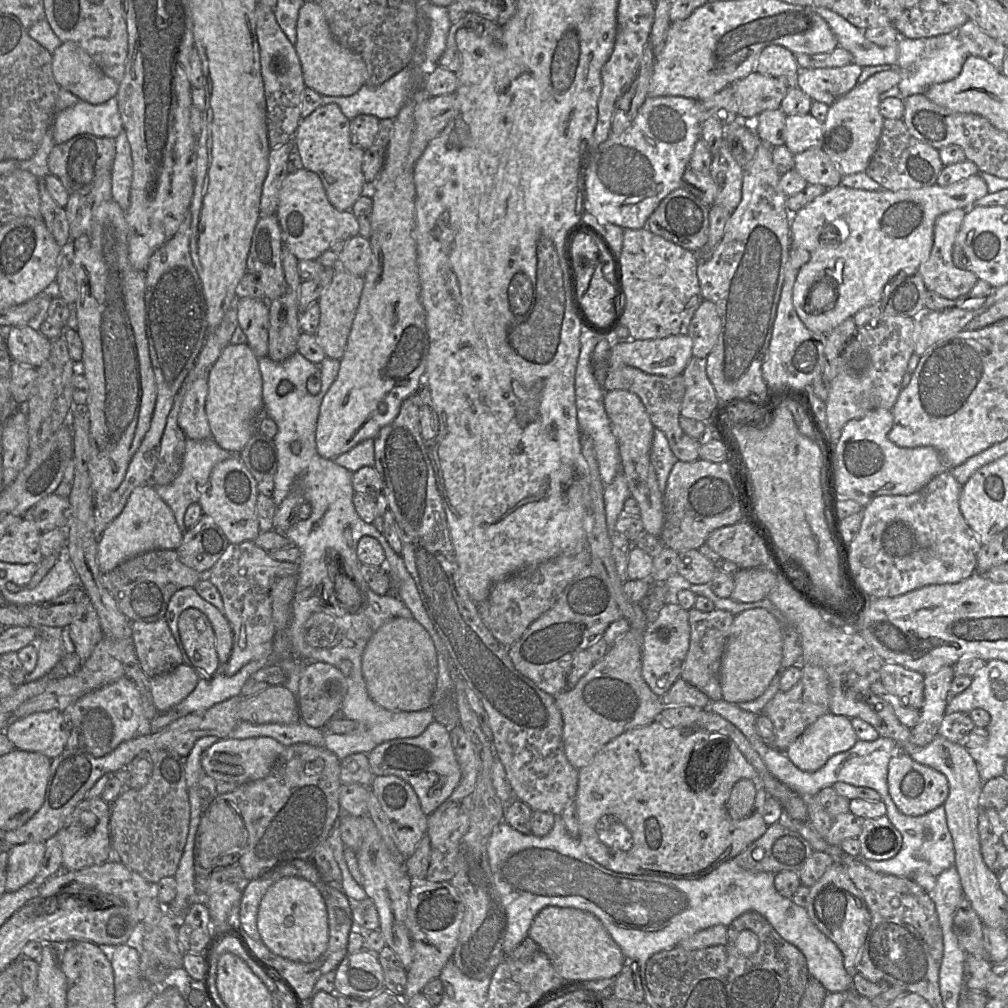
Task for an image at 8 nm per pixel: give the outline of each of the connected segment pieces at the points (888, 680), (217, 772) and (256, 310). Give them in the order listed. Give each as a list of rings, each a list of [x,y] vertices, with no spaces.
[[[885,662],[880,681],[906,706],[920,710],[924,700],[924,675],[902,665]]]
[[[267,737],[249,739],[220,739],[209,747],[201,756],[203,772],[217,782],[241,785],[264,778],[283,752],[284,746]]]
[[[239,297],[237,320],[247,337],[247,344],[257,358],[268,355],[269,303],[251,297]]]

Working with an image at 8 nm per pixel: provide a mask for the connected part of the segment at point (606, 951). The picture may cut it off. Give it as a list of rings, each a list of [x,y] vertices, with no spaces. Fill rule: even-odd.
[[[547,906],[533,919],[528,935],[549,958],[557,973],[578,985],[583,985],[582,981],[616,977],[625,962],[620,947],[601,921],[584,910]]]

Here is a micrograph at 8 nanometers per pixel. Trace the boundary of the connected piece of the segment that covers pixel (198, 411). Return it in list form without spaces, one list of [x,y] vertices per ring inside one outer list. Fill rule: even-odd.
[[[207,376],[197,379],[186,392],[180,412],[178,425],[186,438],[204,440],[212,437],[205,413],[208,394]]]

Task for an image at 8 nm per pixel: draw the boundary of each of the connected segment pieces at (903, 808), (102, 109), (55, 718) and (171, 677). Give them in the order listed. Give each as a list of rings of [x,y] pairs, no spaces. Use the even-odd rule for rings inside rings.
[[[896,752],[891,758],[887,782],[889,794],[896,807],[907,816],[922,816],[933,811],[944,804],[949,794],[948,781],[944,774],[917,763],[902,752]]]
[[[117,97],[99,105],[78,101],[58,112],[52,123],[55,145],[63,144],[81,134],[115,139],[123,130]]]
[[[53,709],[13,720],[5,734],[15,749],[38,752],[54,759],[66,749],[70,729],[63,713]]]
[[[183,663],[151,678],[150,692],[158,712],[168,712],[180,704],[195,689],[198,681],[194,670]]]

